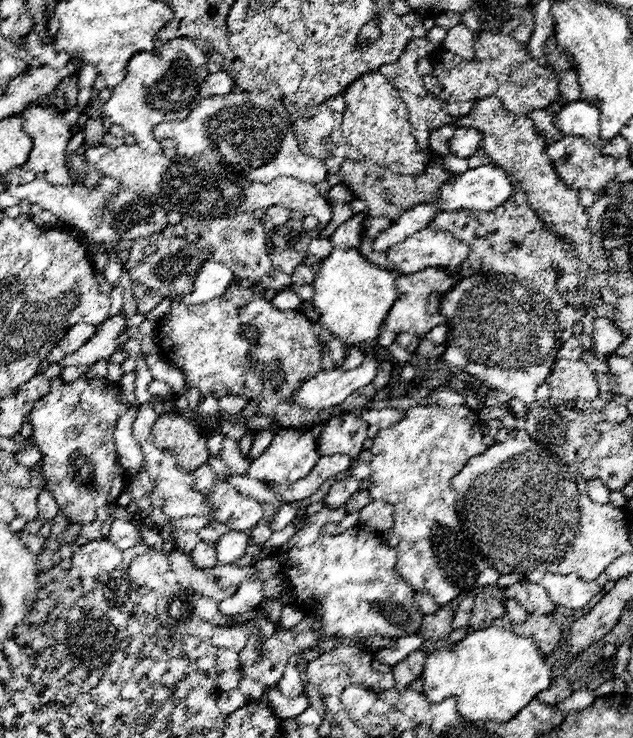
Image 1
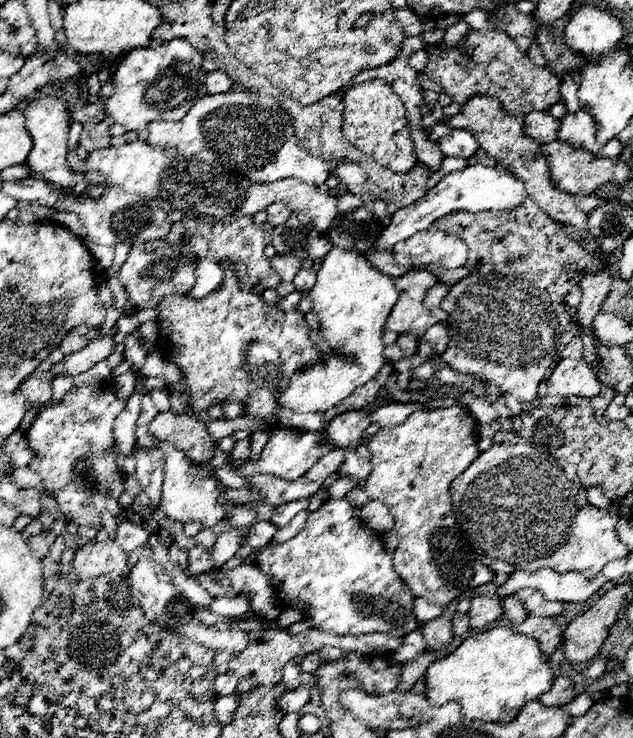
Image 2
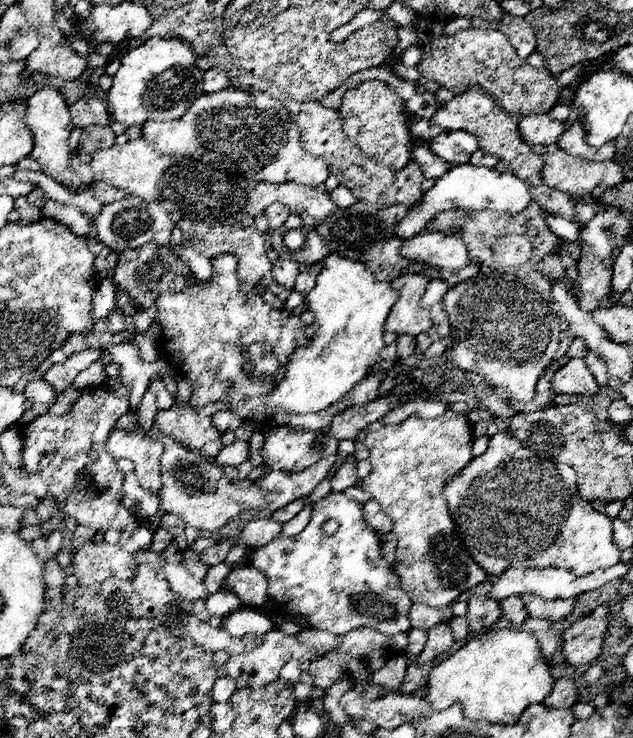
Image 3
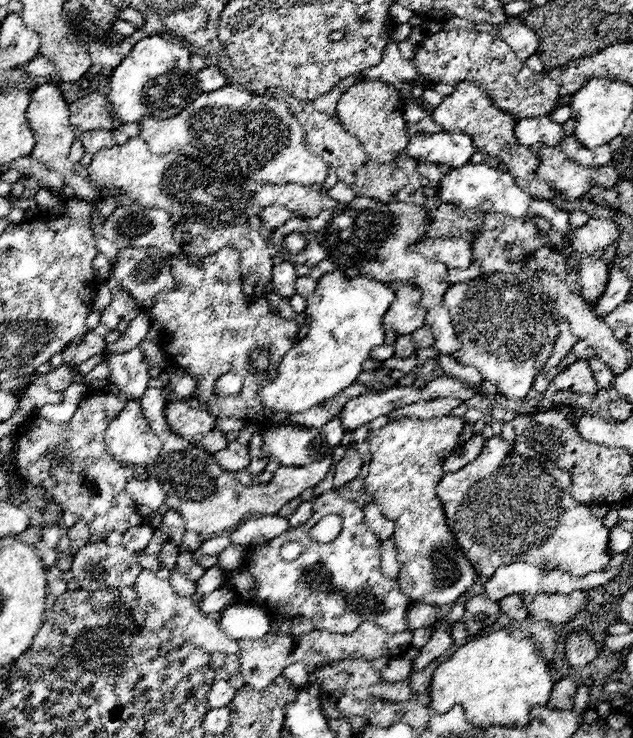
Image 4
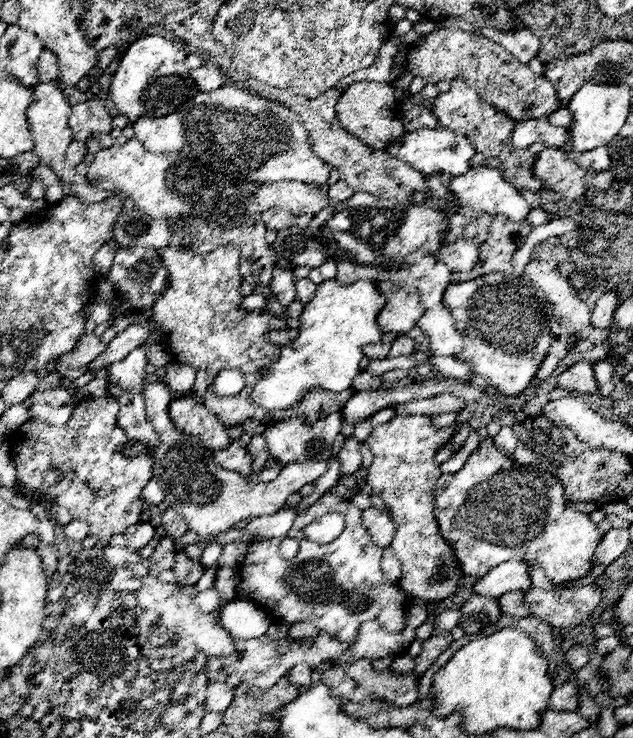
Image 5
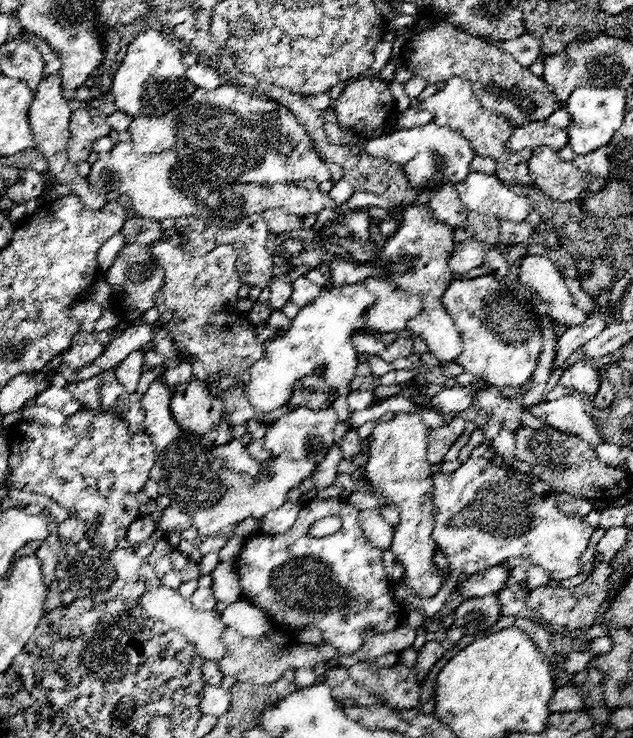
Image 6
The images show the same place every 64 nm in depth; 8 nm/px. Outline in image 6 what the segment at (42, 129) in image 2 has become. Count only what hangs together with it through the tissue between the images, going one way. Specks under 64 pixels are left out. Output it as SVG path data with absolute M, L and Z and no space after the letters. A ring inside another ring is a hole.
M54 72L48 78L44 78L44 82L40 82L38 92L34 96L34 102L32 102L28 114L30 114L30 128L34 132L36 150L48 160L48 166L54 172L56 180L66 178L66 182L68 182L70 174L74 178L74 164L70 164L68 158L66 158L66 142L70 138L68 122L70 122L72 110L70 110L68 102L62 96L62 76L60 76L60 72Z

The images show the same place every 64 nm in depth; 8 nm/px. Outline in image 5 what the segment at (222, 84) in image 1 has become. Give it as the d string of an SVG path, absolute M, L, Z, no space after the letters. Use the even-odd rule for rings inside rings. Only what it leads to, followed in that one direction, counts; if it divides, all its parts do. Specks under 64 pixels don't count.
M213 61L198 68L192 68L190 76L196 82L198 90L202 90L202 92L210 92L210 90L216 90L216 88L224 86L224 80L228 82L226 75L218 70L217 64L214 64Z

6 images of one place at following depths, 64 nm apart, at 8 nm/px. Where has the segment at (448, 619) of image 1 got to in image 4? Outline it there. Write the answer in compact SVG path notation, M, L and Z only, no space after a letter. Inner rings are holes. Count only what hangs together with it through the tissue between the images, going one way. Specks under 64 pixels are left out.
M436 628L432 638L422 646L420 656L414 660L414 670L424 670L432 660L436 660L442 652L446 652L454 644L450 632L446 628Z

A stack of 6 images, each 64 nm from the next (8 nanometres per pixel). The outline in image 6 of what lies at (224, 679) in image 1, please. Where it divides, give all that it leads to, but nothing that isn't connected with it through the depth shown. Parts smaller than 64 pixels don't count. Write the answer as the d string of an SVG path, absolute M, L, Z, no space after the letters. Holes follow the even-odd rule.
M204 686L204 698L200 702L200 712L210 716L222 716L230 708L230 690L222 686Z

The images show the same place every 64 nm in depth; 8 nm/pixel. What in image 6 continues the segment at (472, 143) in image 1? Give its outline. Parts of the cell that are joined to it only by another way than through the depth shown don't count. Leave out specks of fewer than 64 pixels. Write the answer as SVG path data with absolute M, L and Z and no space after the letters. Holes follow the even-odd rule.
M434 122L410 130L394 130L388 136L372 138L364 146L372 158L386 158L394 166L400 166L408 178L410 188L434 188L438 184L458 184L470 174L468 166L474 160L474 150L468 140L450 128L436 126Z

